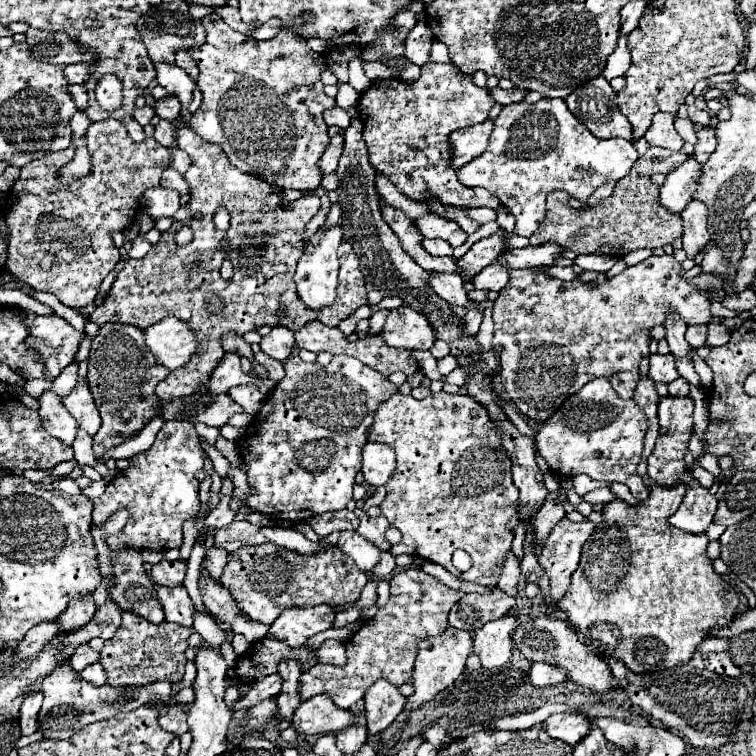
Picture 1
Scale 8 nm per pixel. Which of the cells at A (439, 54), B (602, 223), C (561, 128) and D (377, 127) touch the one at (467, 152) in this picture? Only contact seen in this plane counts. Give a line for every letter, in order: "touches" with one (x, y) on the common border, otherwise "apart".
A: apart
B: apart
C: touches (482, 152)
D: touches (454, 132)

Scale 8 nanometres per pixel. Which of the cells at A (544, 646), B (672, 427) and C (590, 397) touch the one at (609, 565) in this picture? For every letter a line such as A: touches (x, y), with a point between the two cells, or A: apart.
A: touches (584, 643)
B: touches (669, 486)
C: touches (648, 496)

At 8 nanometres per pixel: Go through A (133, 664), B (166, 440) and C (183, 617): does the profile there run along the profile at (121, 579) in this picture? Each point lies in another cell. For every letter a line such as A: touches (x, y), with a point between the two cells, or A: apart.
A: touches (143, 617)
B: touches (120, 530)
C: touches (160, 603)

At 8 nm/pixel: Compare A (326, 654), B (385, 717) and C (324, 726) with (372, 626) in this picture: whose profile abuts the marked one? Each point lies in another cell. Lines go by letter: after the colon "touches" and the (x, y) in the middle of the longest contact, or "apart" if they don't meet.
A: touches (337, 665)
B: touches (378, 680)
C: touches (331, 700)

